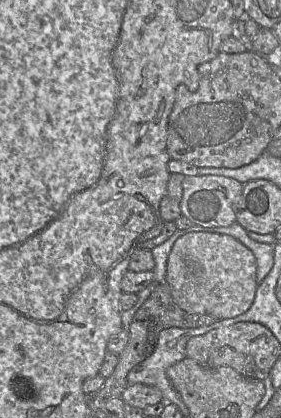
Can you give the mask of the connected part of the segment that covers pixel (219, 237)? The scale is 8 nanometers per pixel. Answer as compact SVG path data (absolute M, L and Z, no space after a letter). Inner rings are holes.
M205 231L178 238L168 256L165 281L174 302L187 312L211 315L219 320L245 313L257 289L257 263L251 250L232 236Z

